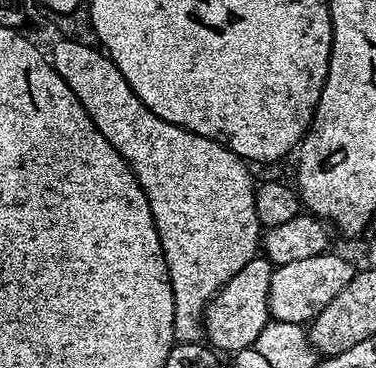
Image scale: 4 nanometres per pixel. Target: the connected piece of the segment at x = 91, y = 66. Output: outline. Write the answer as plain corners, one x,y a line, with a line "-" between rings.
59,39
49,49
49,60
57,75
69,83
97,131
117,147
121,160
129,163
143,188
142,197
149,199
169,267
165,277
173,287
175,303
169,329
174,340
202,342
203,312
208,301
261,249
261,226
255,206
257,181
247,170
248,162
213,139
177,127
166,117
153,115
151,107
125,83
125,73
102,48

